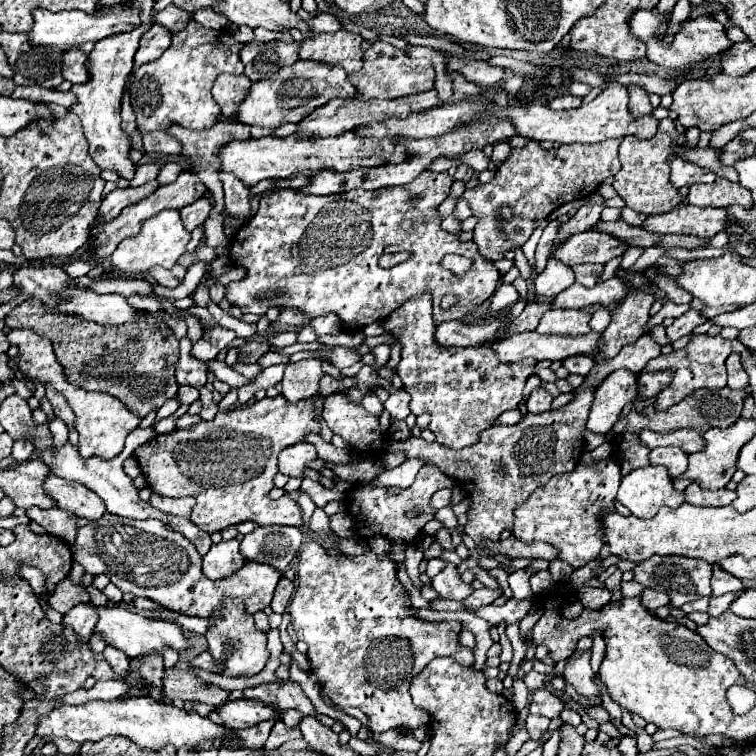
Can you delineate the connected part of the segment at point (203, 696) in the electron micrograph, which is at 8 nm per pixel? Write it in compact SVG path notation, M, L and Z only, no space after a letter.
M164 670L162 678L162 702L172 704L176 698L182 700L198 700L212 704L214 708L228 702L228 692L220 690L216 686L204 684L194 672L184 672L184 670Z

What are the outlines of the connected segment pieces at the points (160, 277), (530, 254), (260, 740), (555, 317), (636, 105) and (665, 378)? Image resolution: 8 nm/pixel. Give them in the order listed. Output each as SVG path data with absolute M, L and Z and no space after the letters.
M176 264L176 268L168 268L168 270L166 268L156 268L156 272L150 272L150 274L158 284L162 284L166 288L176 288L178 284L182 284L182 280L186 276L186 268Z
M544 220L542 224L533 232L528 241L522 246L523 253L525 254L528 262L532 267L535 268L535 251L539 242L539 239L542 235L544 228L548 225L548 220Z
M274 720L260 722L248 730L236 732L240 736L240 742L247 752L256 751L262 748L269 737L270 731L274 725Z
M548 310L538 330L540 334L558 334L558 336L582 336L590 332L590 312L586 310Z
M630 84L628 86L628 94L630 94L630 102L628 102L628 112L630 114L634 114L636 118L640 118L640 116L646 116L646 114L652 112L652 106L650 106L646 90L642 90L640 86Z
M656 372L656 374L642 374L640 376L640 394L646 398L656 396L668 382L672 374L670 372Z

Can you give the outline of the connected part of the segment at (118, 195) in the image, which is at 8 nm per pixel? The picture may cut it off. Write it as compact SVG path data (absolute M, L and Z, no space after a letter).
M152 180L152 182L146 182L146 184L138 186L138 188L116 188L116 190L112 190L112 192L102 200L100 216L102 216L104 220L116 218L122 208L126 208L126 206L130 206L130 204L136 204L136 202L140 202L142 198L150 196L158 186L160 186L160 184L158 184L156 180Z

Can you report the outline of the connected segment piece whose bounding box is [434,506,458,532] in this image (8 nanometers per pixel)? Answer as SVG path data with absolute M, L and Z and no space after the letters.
M450 506L438 509L434 514L434 519L440 521L451 532L458 526L458 520Z

